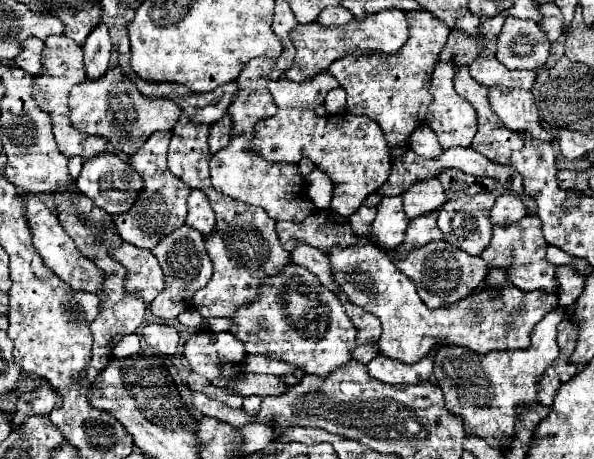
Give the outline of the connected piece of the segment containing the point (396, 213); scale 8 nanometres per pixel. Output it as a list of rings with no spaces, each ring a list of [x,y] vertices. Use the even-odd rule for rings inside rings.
[[[383,197],[377,205],[377,217],[371,223],[371,241],[381,251],[397,249],[403,243],[407,223],[401,197]]]

